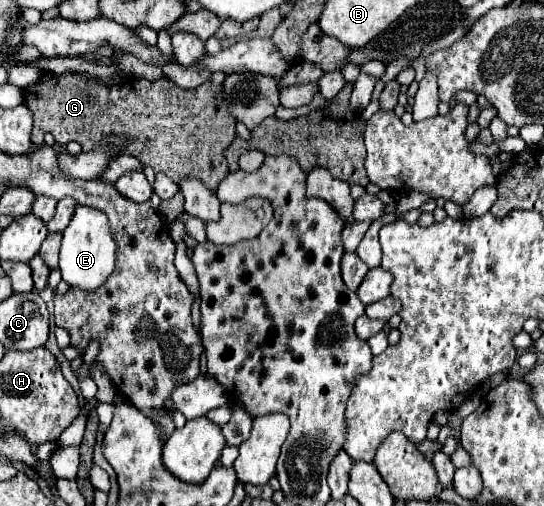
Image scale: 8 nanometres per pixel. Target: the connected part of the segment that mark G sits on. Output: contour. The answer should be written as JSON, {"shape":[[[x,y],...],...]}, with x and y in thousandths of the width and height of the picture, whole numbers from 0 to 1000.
{"shape":[[[83,144],[83,152],[72,164],[57,168],[46,180],[46,204],[61,223],[61,287],[75,287],[79,267],[94,263],[101,271],[101,283],[112,291],[127,279],[142,279],[156,298],[164,298],[189,283],[189,267],[211,263],[241,271],[241,302],[259,318],[263,330],[278,330],[285,342],[303,342],[314,358],[325,358],[325,366],[336,350],[366,350],[366,358],[373,358],[381,374],[399,377],[403,358],[410,358],[410,350],[421,338],[410,302],[417,287],[425,287],[425,279],[432,275],[432,235],[410,204],[406,168],[392,168],[388,160],[377,160],[369,172],[355,180],[336,180],[303,152],[292,160],[230,152],[226,164],[193,172],[182,168],[175,156],[149,156],[138,148],[101,152],[97,144]]]}

